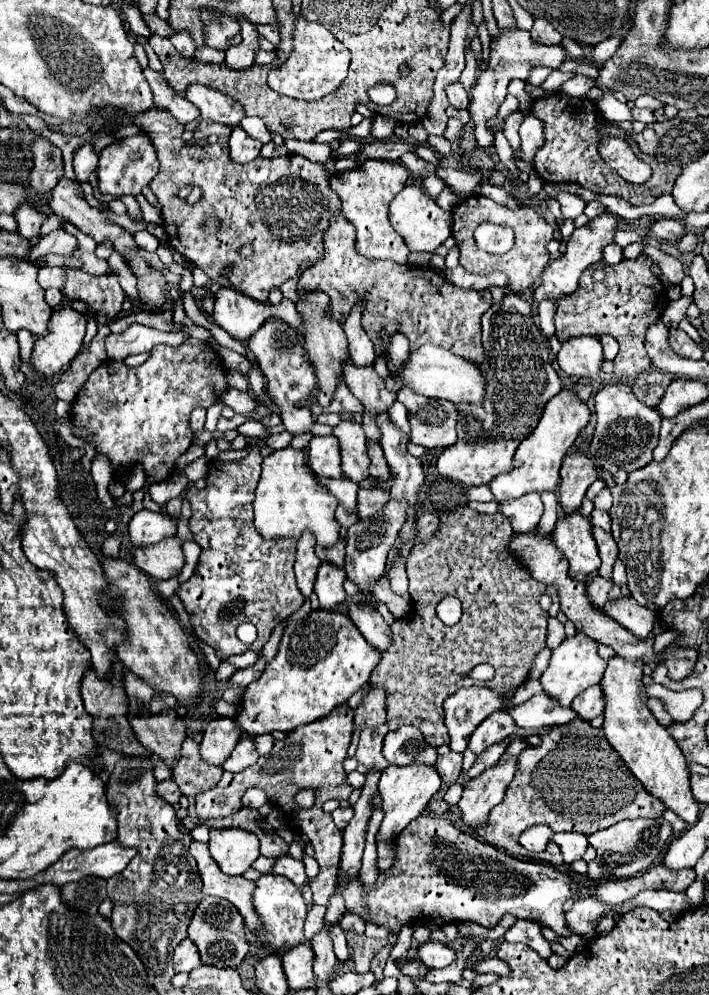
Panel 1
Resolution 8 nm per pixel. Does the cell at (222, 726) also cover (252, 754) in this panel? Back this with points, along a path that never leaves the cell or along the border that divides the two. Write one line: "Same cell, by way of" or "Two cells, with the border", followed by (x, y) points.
Two cells, with the border (222, 766), (230, 758), (230, 755), (232, 755), (232, 751), (236, 748), (236, 745), (238, 744), (238, 741), (240, 741), (240, 739), (244, 735)

